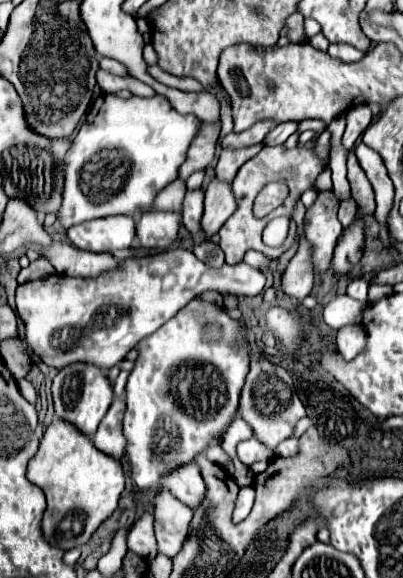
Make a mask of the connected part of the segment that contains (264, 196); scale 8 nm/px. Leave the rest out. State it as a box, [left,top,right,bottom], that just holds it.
[254,184,288,218]

